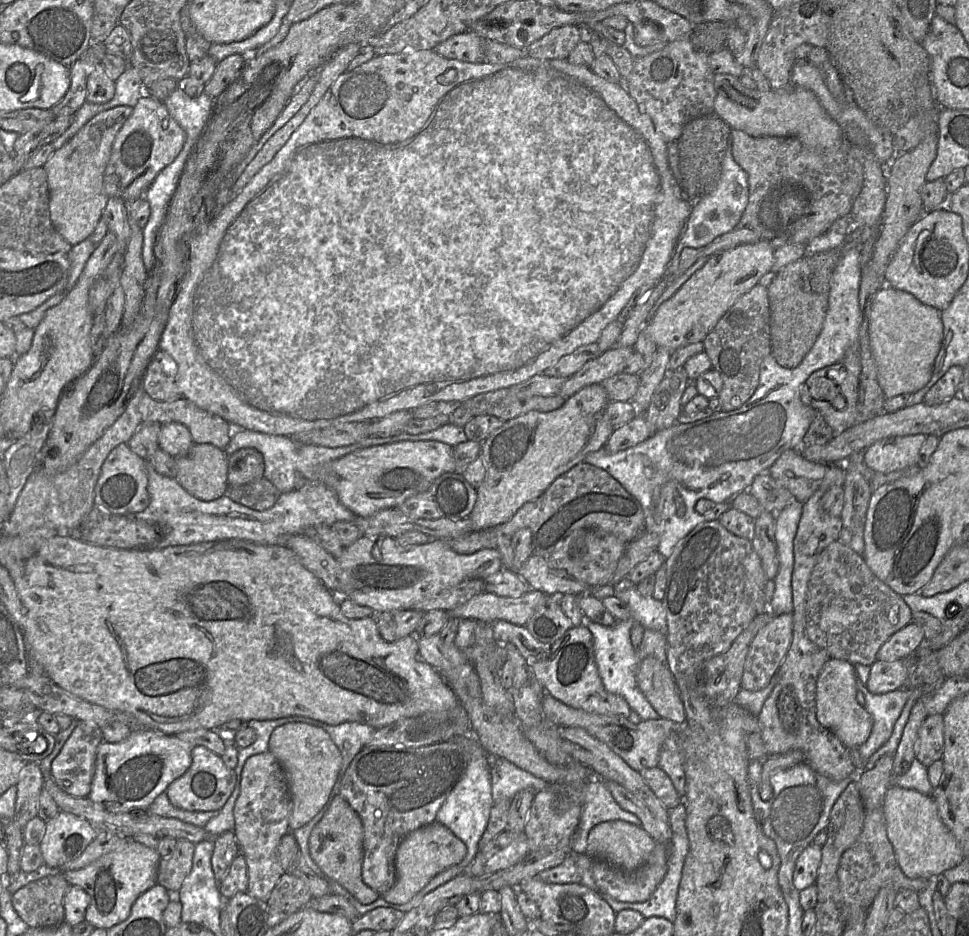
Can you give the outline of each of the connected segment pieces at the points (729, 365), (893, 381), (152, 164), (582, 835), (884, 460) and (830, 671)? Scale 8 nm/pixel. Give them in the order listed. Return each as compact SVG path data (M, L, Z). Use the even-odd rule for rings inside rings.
M757 284L740 296L719 319L713 330L703 340L704 352L722 378L719 394L721 410L740 408L756 391L759 384L760 365L771 353L770 309L768 290Z
M885 285L864 309L878 383L886 399L913 394L930 381L943 341L942 311L925 305L912 294Z
M151 95L142 96L113 141L104 171L104 193L124 202L144 198L156 176L177 158L185 140L185 131L171 116L164 102Z
M592 776L579 787L579 791L582 794L583 806L577 830L572 838L571 852L585 854L588 835L599 823L623 820L636 826L641 825L635 814L624 810L614 800L602 778Z
M915 434L879 440L864 450L863 461L872 470L884 474L914 466L926 437Z
M830 659L823 666L816 683L816 717L821 725L833 732L847 748L857 748L869 737L873 719L856 701L853 664L843 659Z

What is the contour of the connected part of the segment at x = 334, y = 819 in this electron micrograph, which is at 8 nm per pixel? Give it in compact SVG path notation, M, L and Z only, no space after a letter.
M337 794L322 819L314 826L309 837L309 853L322 872L344 887L362 904L370 904L379 893L362 879L363 825L358 814L348 802Z

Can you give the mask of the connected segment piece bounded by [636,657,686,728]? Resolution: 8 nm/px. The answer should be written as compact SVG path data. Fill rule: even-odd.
M655 657L644 658L636 673L637 685L661 718L682 727L686 714L675 678L668 664Z

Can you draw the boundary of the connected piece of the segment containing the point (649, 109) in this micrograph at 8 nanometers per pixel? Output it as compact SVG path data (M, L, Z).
M689 36L669 42L661 50L633 58L633 70L623 81L640 109L652 119L666 142L675 142L690 120L714 113L715 74L709 67L709 54L696 51Z

